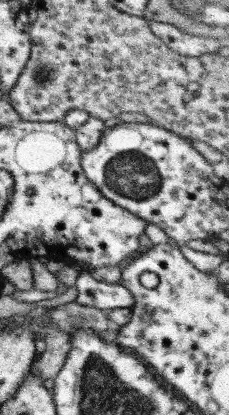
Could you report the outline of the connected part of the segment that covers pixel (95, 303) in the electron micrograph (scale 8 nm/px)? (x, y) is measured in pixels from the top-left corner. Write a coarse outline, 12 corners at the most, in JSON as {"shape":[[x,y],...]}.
{"shape":[[78,272],[75,302],[109,312],[134,299],[124,285]]}

